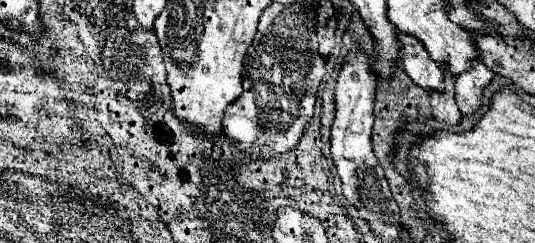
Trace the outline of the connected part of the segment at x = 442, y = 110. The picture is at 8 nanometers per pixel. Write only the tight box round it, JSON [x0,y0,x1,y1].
[431,71,461,125]

